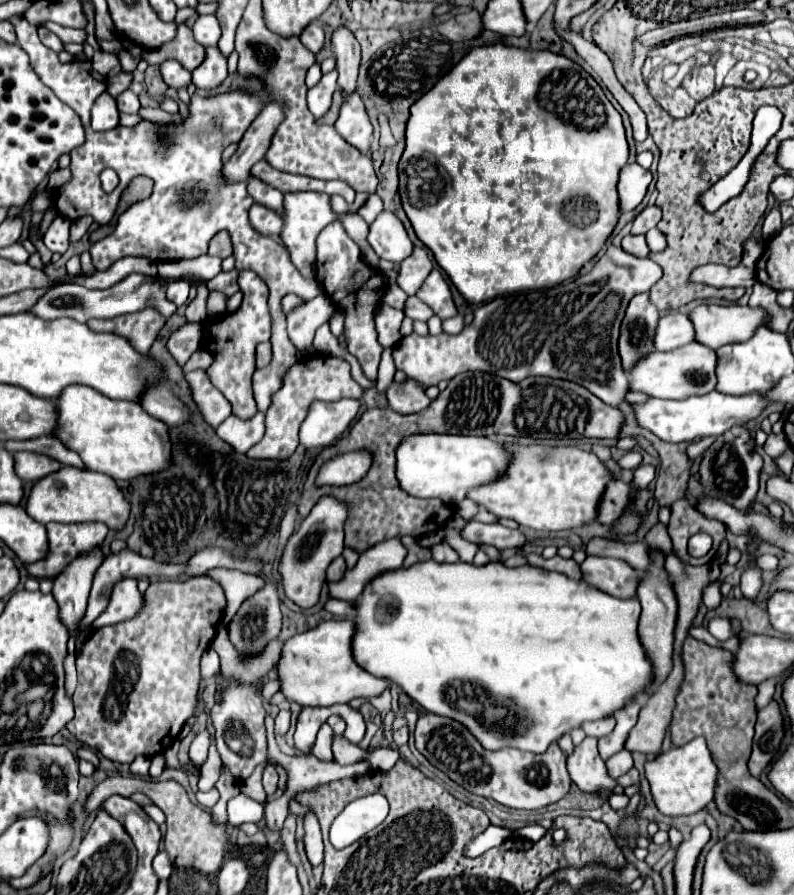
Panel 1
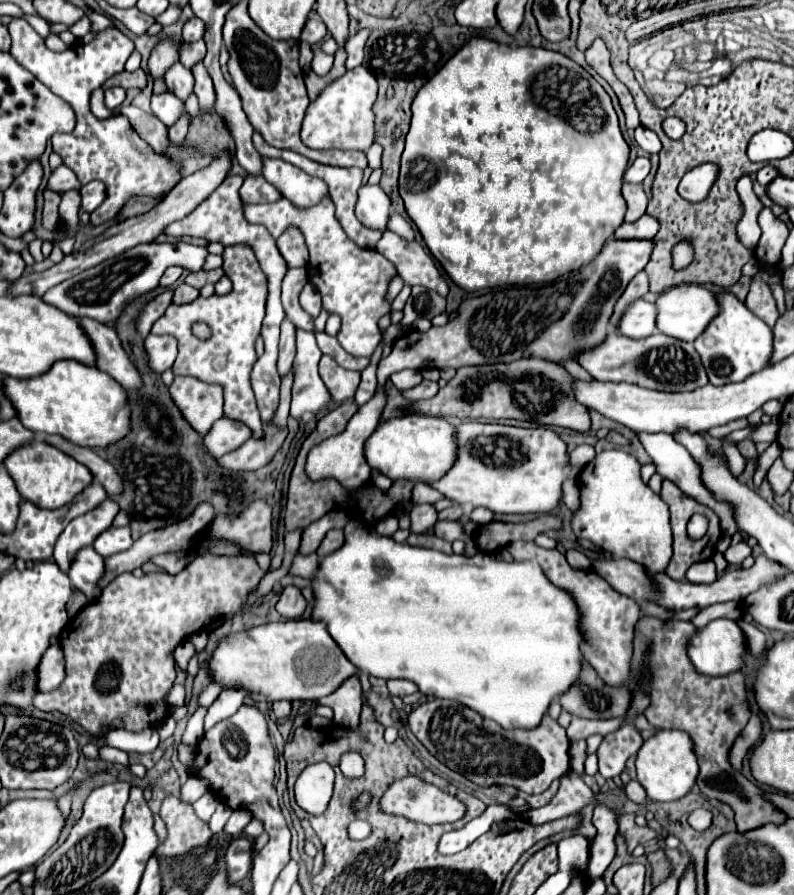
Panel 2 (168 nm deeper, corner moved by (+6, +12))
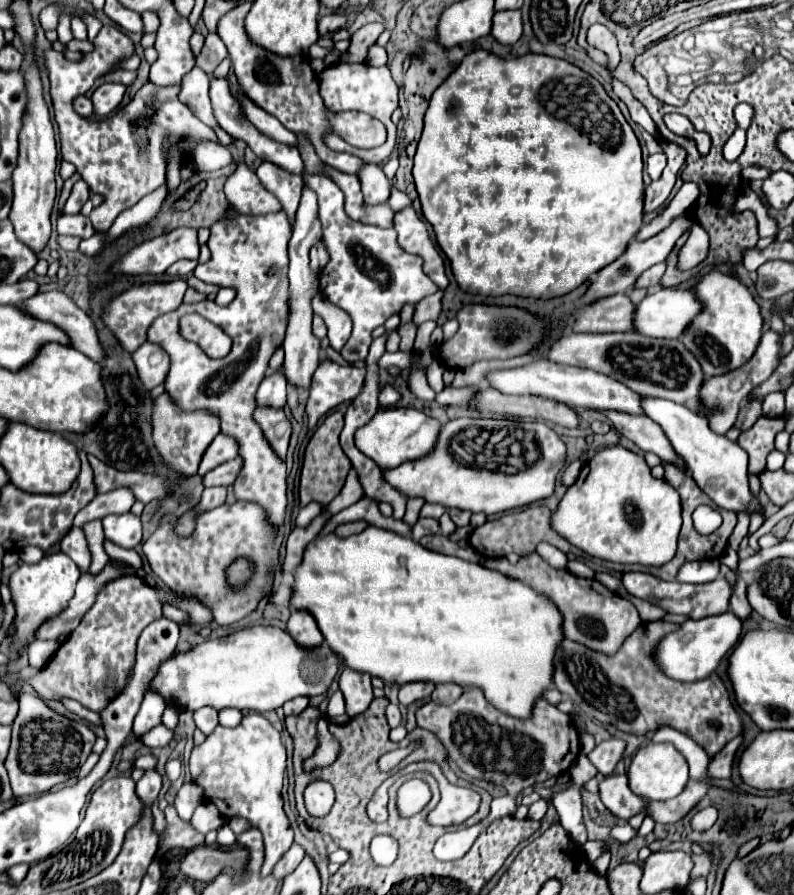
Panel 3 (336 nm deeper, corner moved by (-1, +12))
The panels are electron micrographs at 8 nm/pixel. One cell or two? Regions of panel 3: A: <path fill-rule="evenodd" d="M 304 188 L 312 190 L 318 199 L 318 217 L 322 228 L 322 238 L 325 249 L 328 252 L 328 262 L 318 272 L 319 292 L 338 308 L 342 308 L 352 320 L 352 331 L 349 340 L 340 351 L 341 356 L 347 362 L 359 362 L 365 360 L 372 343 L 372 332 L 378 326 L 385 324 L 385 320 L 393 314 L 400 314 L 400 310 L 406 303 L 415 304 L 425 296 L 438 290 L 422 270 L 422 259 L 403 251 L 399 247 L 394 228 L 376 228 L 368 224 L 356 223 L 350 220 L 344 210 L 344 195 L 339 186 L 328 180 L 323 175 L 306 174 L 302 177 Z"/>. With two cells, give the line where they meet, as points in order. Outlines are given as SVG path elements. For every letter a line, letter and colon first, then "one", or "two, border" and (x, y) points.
A: one

